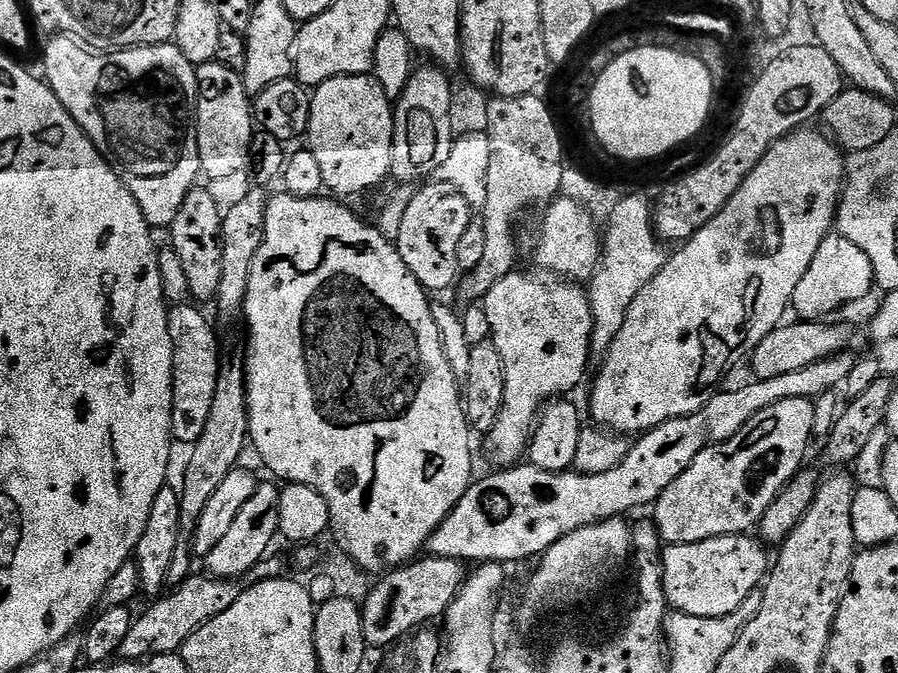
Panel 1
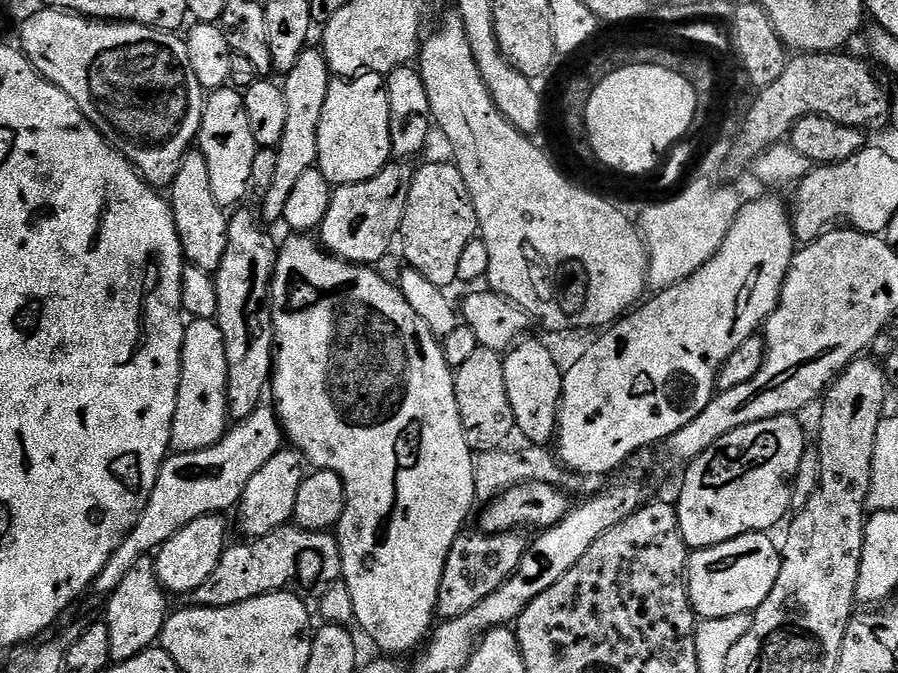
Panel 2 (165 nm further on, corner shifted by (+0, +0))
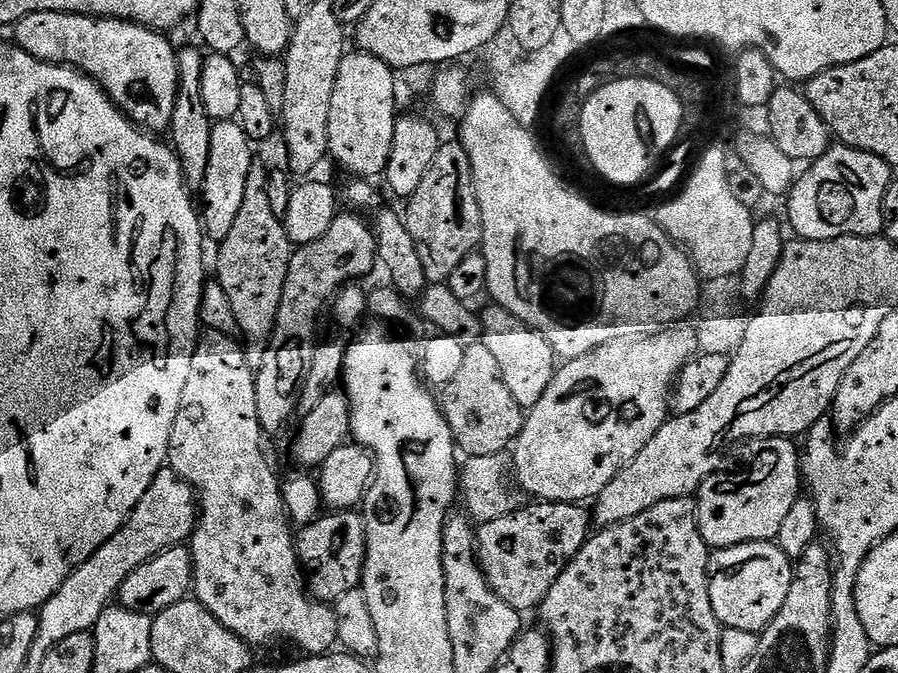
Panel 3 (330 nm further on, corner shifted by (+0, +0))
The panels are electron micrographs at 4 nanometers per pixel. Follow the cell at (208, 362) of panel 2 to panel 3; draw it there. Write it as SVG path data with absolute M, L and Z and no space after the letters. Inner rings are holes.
M205 331L194 350L194 358L190 358L190 375L186 377L186 390L182 390L182 406L178 406L178 418L174 418L174 430L170 430L170 446L168 447L167 467L177 472L198 497L198 519L196 529L192 532L190 551L192 554L192 592L195 600L203 608L210 610L226 630L230 630L238 638L242 638L249 646L268 644L271 640L289 640L301 648L301 653L323 656L331 653L338 644L338 622L336 609L327 603L312 599L306 587L306 577L300 566L300 557L296 554L294 528L290 523L287 508L284 507L284 493L281 477L276 477L274 469L268 465L264 457L264 448L260 445L262 429L258 418L258 402L256 401L256 377L248 364L245 349L231 336L223 336L214 331Z

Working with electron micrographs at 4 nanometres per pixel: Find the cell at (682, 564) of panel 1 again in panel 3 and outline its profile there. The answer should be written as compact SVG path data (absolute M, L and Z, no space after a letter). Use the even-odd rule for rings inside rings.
M763 540L717 548L708 557L710 606L714 606L714 614L724 628L759 634L774 622L778 610L782 610L790 594L793 575L793 561L775 542Z

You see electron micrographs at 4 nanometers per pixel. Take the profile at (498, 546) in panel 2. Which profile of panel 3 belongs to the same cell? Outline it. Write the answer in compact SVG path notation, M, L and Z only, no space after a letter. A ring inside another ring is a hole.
M528 502L523 506L517 507L515 511L506 514L504 517L496 518L493 521L481 523L476 528L476 557L480 559L480 568L484 571L484 577L488 585L494 590L494 594L498 594L498 598L502 598L502 602L506 602L510 606L514 606L514 610L521 614L527 614L528 611L539 609L540 603L546 598L546 594L550 594L550 586L554 586L554 582L558 582L558 574L562 574L562 570L566 570L566 566L578 554L578 550L582 550L582 546L587 542L590 533L594 528L594 520L583 503L579 504L558 504L555 502Z

